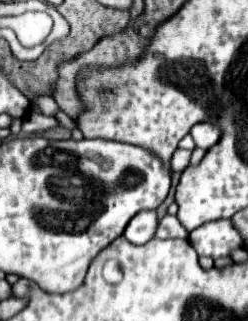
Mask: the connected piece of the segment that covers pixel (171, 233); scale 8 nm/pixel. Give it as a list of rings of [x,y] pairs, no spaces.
[[[165,215],[165,217],[159,221],[159,229],[157,229],[155,237],[159,237],[159,239],[169,239],[169,237],[187,239],[187,237],[189,237],[189,231],[179,223],[177,217]]]

